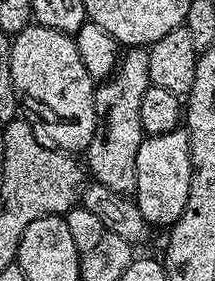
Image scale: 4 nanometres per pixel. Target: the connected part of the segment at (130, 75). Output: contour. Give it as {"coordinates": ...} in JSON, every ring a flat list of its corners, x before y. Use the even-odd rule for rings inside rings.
{"coordinates":[[129,47,118,60,113,74,94,88,93,102,97,112,97,130,87,150,87,169,92,180,111,187,111,191,132,194,136,190,135,155,143,140,139,106,143,104,143,91,149,86,149,51,145,47]]}

